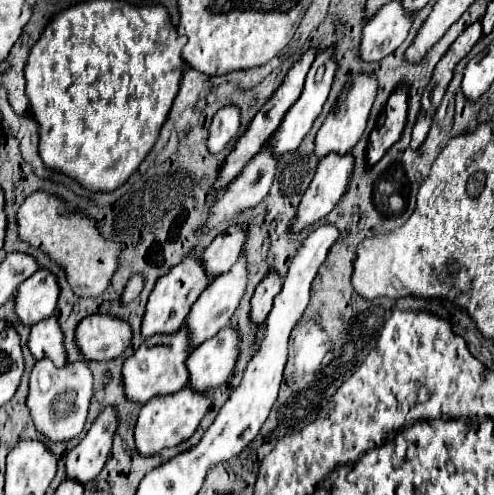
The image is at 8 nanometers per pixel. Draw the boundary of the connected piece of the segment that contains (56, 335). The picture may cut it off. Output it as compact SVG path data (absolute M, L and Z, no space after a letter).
M55 317L39 321L31 327L29 335L29 351L35 359L51 359L57 367L63 367L65 361L65 347L63 347L63 333Z

